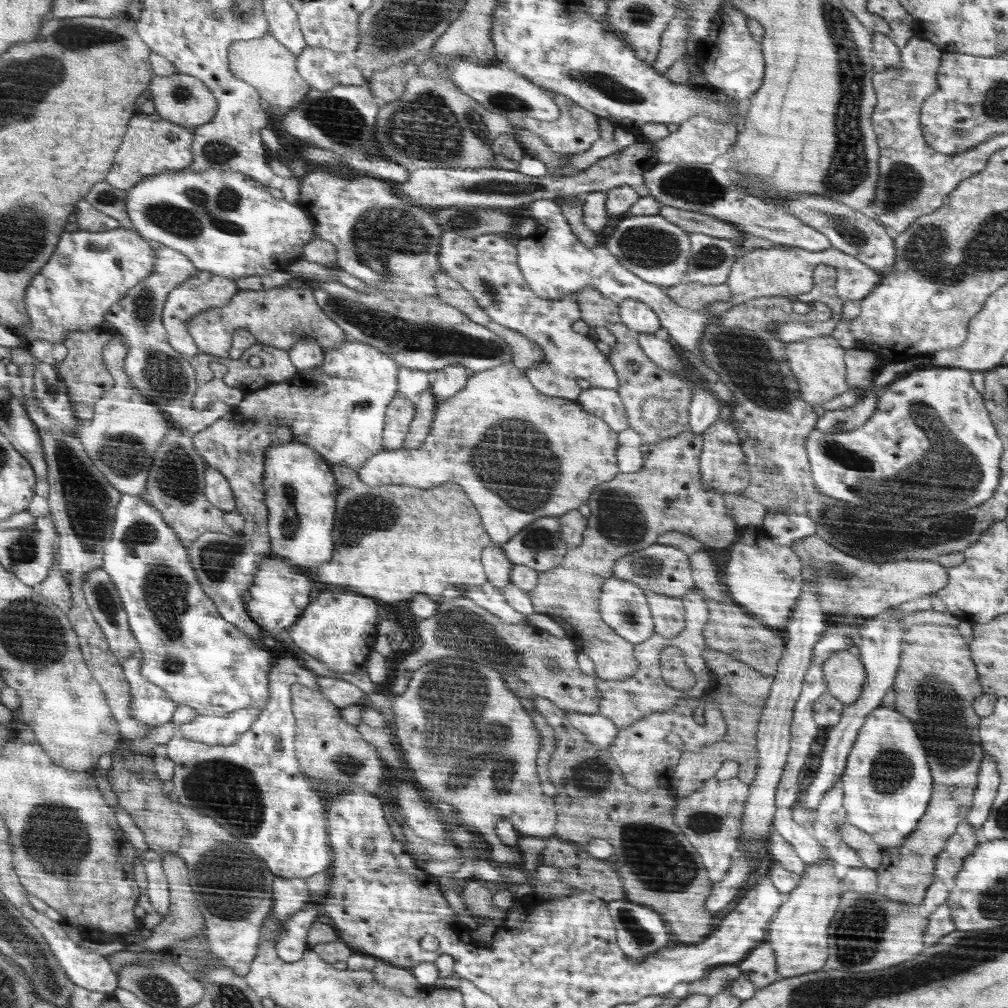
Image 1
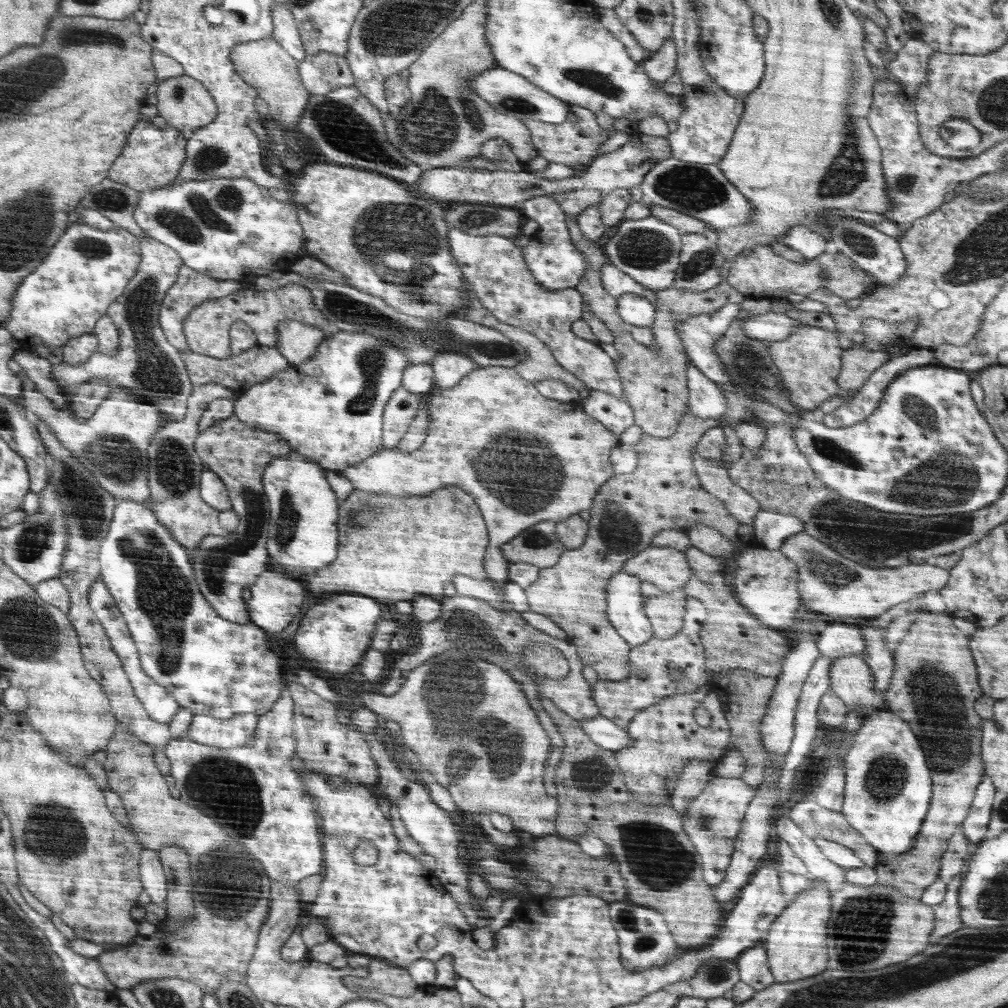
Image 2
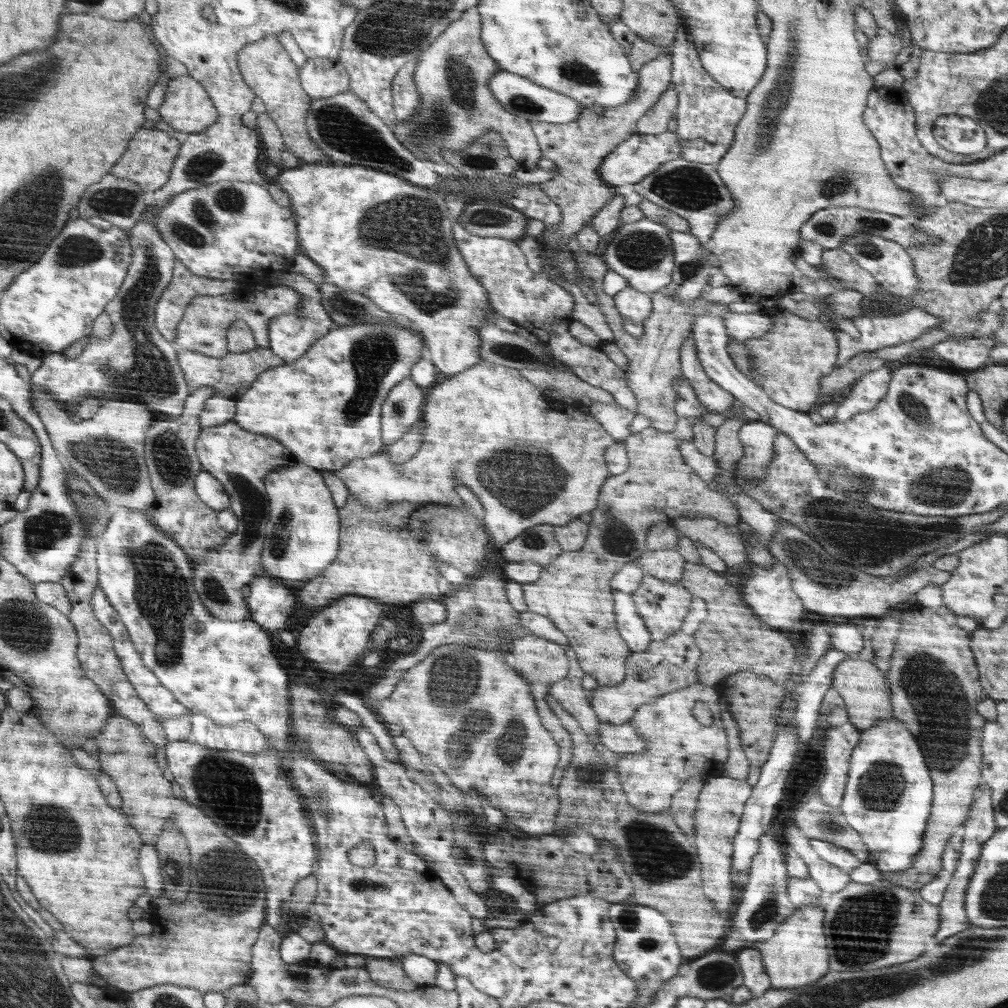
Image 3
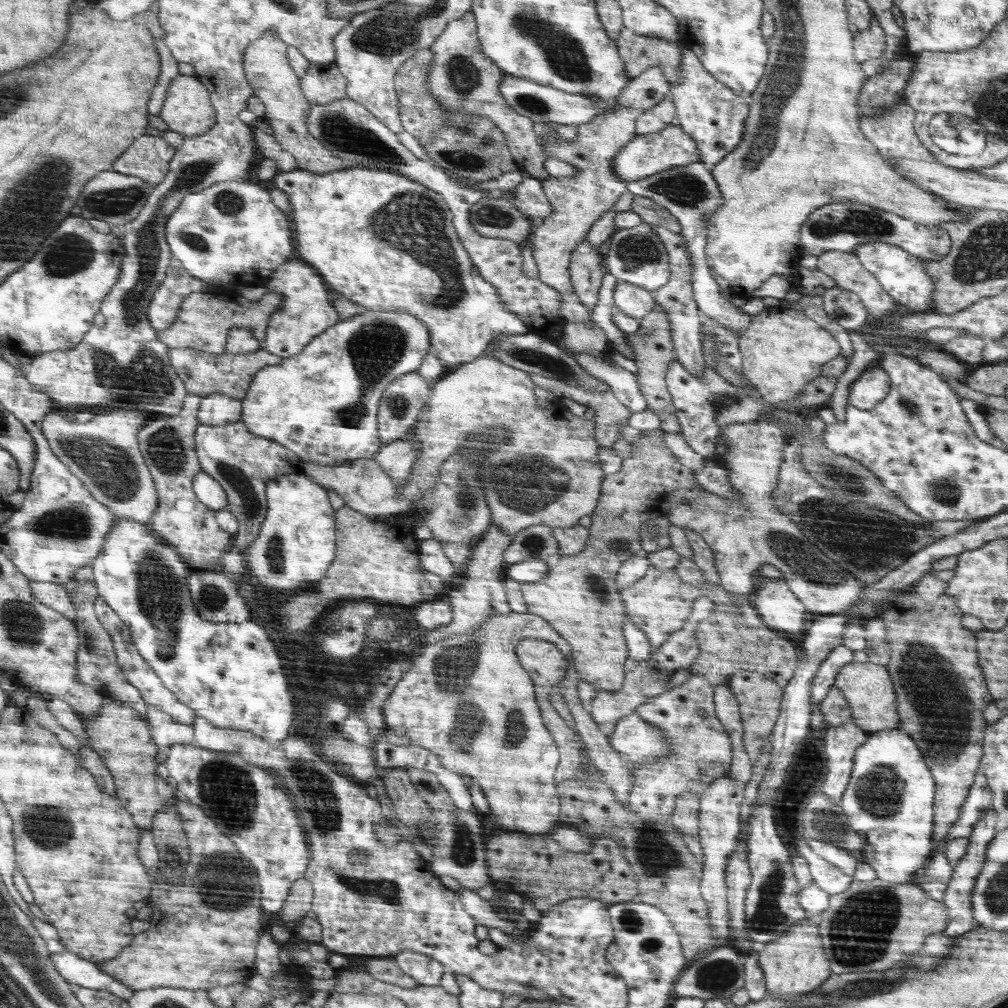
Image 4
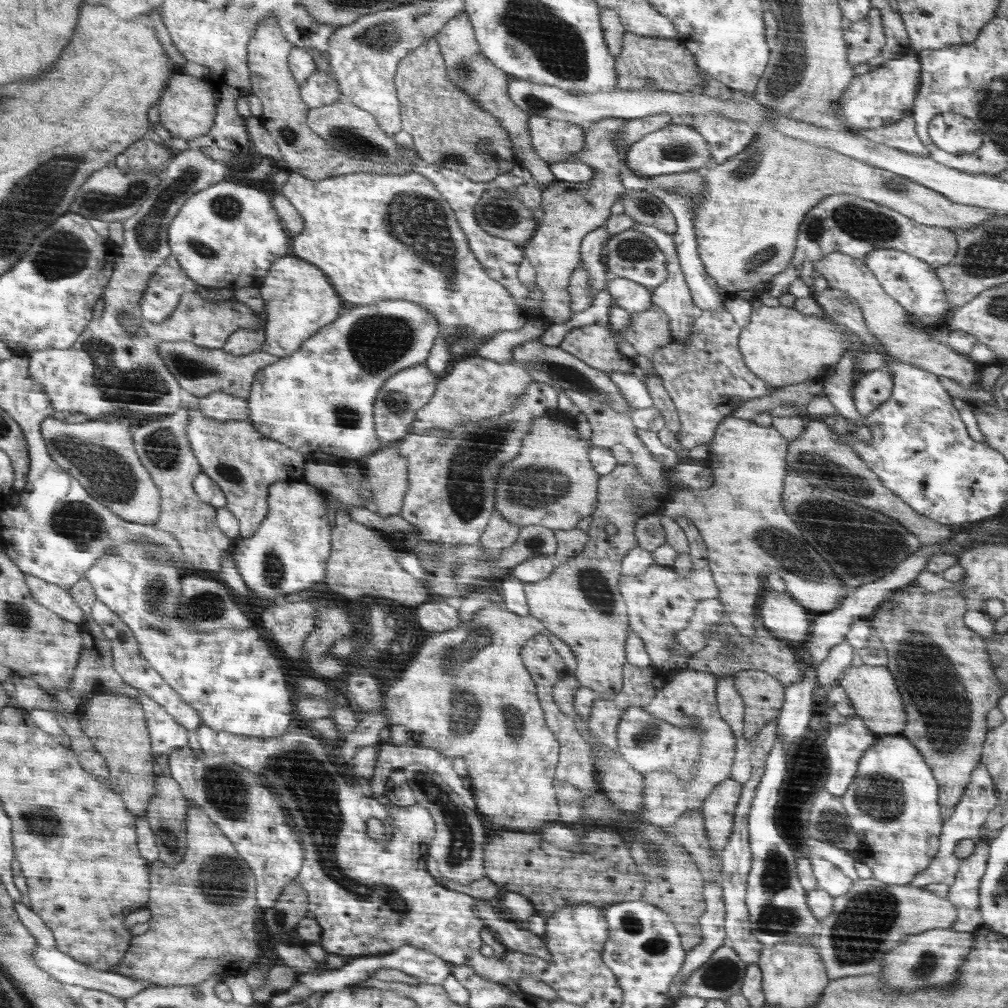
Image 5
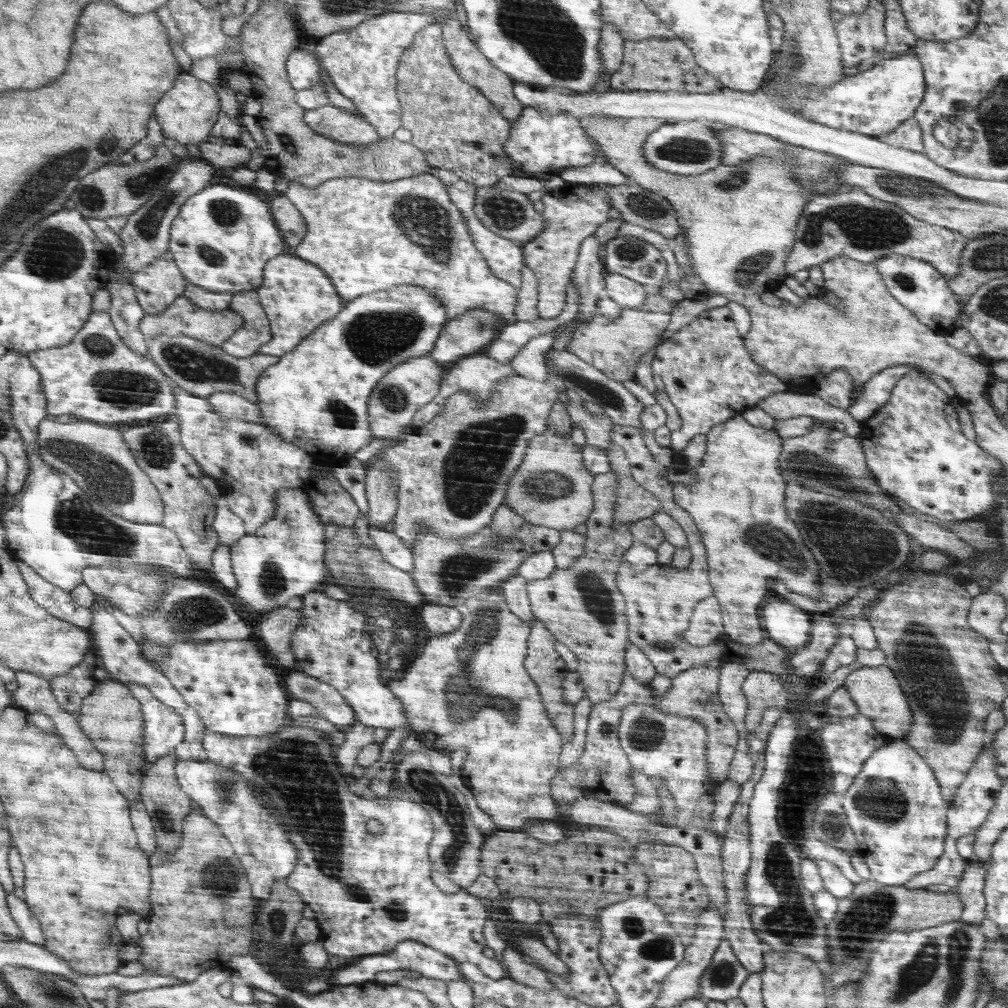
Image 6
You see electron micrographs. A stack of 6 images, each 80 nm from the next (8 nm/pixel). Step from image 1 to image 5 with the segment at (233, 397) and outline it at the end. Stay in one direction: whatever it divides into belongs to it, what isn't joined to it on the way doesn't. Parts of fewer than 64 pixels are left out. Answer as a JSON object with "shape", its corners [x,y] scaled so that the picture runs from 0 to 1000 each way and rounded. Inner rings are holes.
{"shape":[[[184,402],[173,412],[140,418],[132,437],[137,437],[137,452],[141,452],[141,460],[149,464],[149,472],[160,489],[159,515],[152,521],[176,535],[184,553],[184,563],[188,567],[215,569],[220,551],[232,538],[214,519],[215,504],[200,497],[192,485],[192,476],[202,466],[186,435],[187,405],[188,403]]]}

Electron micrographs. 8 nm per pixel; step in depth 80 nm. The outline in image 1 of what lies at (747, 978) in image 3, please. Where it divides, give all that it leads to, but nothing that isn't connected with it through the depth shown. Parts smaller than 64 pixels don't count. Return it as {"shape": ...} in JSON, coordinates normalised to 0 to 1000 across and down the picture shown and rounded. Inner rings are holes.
{"shape":[[[764,936],[752,938],[732,958],[736,967],[740,967],[750,981],[762,978],[772,971],[768,945]]]}

